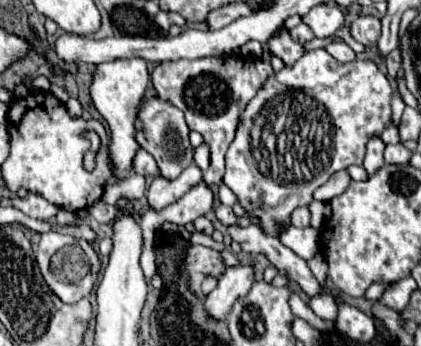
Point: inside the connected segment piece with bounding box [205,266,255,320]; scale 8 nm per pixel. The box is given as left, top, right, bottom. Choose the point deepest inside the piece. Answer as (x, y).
(236, 282)

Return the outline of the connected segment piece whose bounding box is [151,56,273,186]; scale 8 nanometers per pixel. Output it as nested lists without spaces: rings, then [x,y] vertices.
[[[235,56],[161,62],[155,66],[151,80],[157,96],[183,110],[187,126],[199,132],[205,138],[205,144],[211,148],[211,166],[203,174],[203,180],[209,186],[223,180],[225,152],[235,138],[239,116],[271,74],[271,64],[263,60],[235,60]]]

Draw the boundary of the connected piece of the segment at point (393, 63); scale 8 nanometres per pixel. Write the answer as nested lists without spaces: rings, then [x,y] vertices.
[[[393,50],[389,56],[387,56],[387,74],[391,80],[397,78],[397,72],[401,68],[401,52],[399,50]]]

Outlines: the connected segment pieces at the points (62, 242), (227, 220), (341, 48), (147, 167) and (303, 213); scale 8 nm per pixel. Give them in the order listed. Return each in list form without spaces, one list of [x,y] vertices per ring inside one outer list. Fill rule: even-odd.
[[[45,232],[41,234],[39,248],[37,248],[37,264],[41,268],[41,274],[47,282],[47,286],[67,304],[79,302],[81,298],[89,296],[93,284],[97,282],[97,274],[101,270],[101,262],[93,246],[75,236],[65,236],[59,232]]]
[[[217,206],[215,208],[215,214],[217,214],[217,218],[221,220],[221,224],[223,226],[239,226],[237,224],[237,218],[235,218],[235,212],[229,208],[229,206]]]
[[[333,42],[325,48],[335,60],[339,62],[353,62],[355,60],[355,52],[345,44],[345,42]]]
[[[139,150],[139,152],[137,152],[137,156],[135,156],[135,160],[133,160],[133,168],[135,168],[135,172],[141,174],[141,176],[149,176],[149,174],[155,176],[155,174],[157,174],[157,164],[155,164],[153,156],[147,154],[145,150]]]
[[[299,206],[293,210],[291,214],[291,224],[297,228],[305,228],[309,226],[309,208],[307,206]]]

